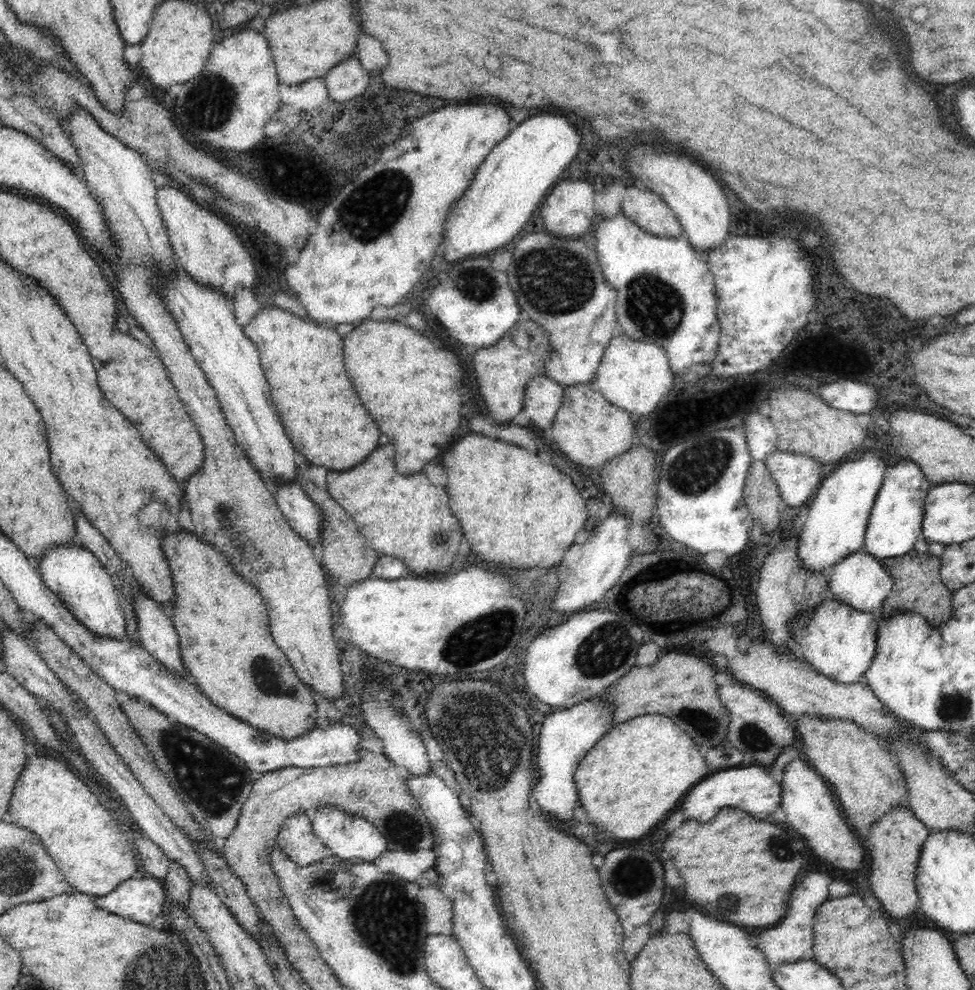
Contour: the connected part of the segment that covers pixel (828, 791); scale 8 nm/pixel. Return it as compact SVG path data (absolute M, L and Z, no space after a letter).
M790 760L784 767L780 804L786 815L786 822L806 838L812 852L818 858L846 870L858 870L866 864L869 854L860 837L849 826L844 812L832 789L804 760Z

